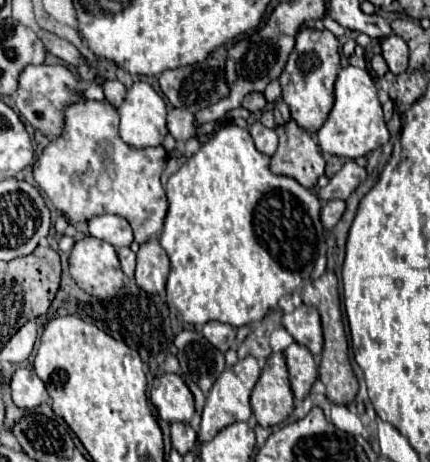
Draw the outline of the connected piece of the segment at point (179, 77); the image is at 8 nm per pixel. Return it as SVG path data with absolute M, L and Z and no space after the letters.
M210 54L204 62L198 62L192 66L166 70L160 74L158 82L160 82L162 92L166 94L166 98L170 100L170 104L174 108L182 108L182 110L190 110L190 112L198 112L206 106L212 106L220 98L228 96L228 90L230 90L226 84L226 78L224 78L224 58L216 56L216 54Z

